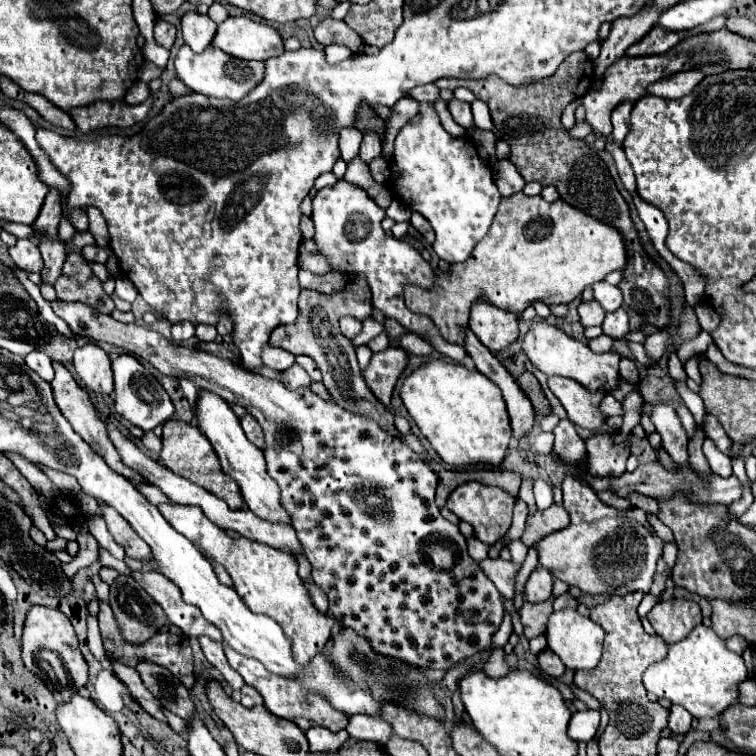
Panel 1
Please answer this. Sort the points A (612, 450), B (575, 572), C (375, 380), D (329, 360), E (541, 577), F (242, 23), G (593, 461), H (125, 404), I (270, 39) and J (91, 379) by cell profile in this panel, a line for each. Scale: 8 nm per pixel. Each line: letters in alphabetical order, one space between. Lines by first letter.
A G
B
C
D
E
F I
H
J

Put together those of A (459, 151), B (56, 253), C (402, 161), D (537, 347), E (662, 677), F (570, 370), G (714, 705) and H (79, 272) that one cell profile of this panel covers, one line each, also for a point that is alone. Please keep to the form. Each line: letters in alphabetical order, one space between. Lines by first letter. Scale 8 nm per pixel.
A C
B
D F
E G
H

